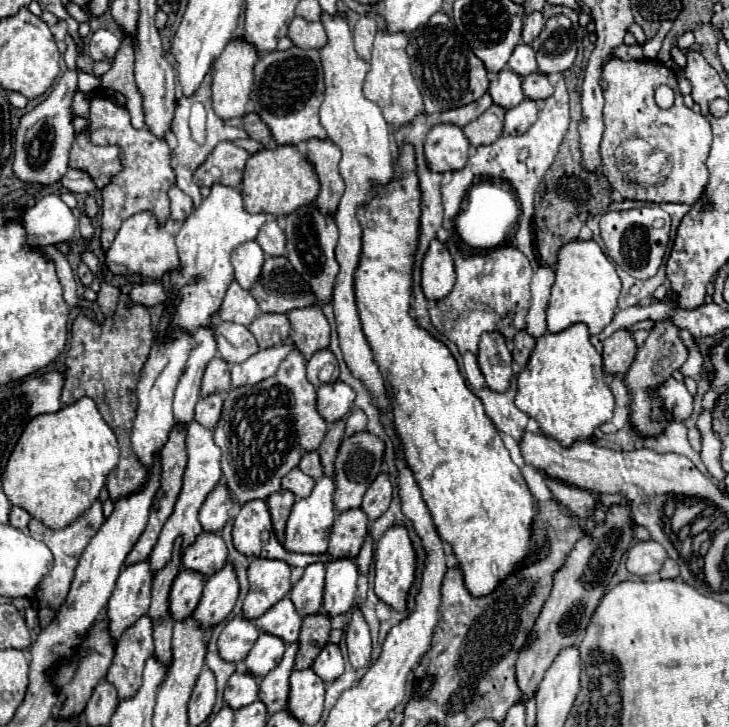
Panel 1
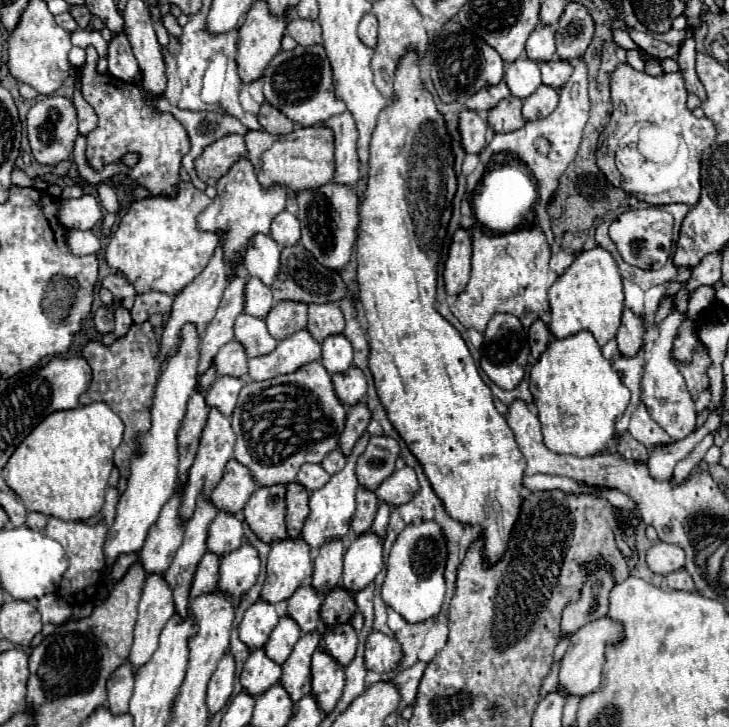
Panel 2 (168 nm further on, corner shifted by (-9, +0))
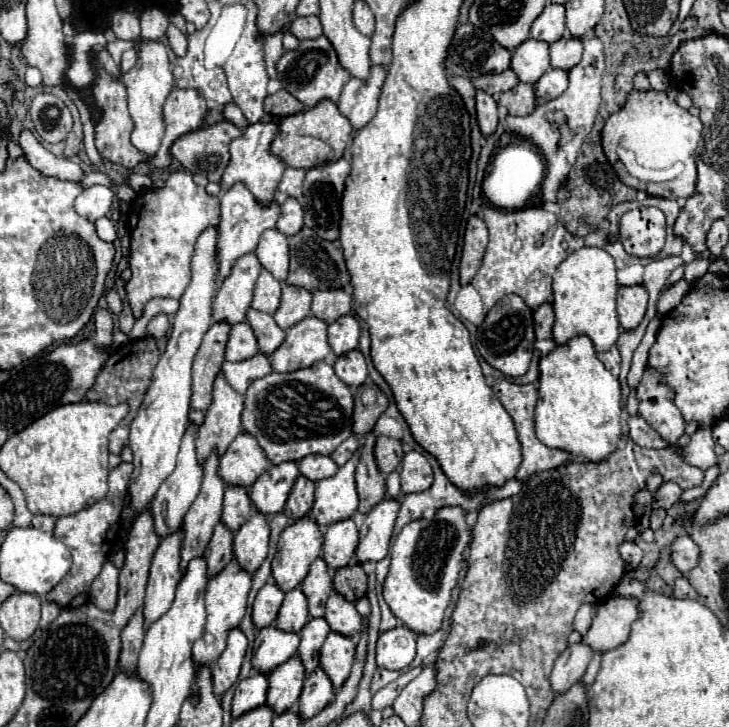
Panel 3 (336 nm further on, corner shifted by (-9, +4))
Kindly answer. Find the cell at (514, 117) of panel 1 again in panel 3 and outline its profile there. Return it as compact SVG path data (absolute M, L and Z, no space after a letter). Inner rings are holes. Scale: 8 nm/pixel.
M551 68L547 70L539 82L535 84L535 94L537 94L537 102L547 102L553 100L557 96L561 96L567 88L567 70L559 70L559 68Z

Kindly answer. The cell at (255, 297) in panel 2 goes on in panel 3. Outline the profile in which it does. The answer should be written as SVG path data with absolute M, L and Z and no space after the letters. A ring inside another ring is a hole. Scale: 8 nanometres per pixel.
M261 270L259 280L255 284L255 296L251 308L273 314L279 308L279 300L281 300L281 284L271 276L271 272Z

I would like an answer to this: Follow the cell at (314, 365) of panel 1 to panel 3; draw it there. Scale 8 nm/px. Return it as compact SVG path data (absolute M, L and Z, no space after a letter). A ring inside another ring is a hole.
M353 314L341 316L339 320L335 320L333 324L329 324L329 344L331 350L339 356L339 354L347 354L349 350L359 346L359 320Z

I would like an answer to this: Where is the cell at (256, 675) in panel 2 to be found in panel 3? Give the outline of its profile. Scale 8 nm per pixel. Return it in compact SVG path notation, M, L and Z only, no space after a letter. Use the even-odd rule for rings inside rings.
M265 626L257 630L255 656L251 660L253 668L269 674L279 664L287 662L299 648L299 636L295 632L283 632L277 626Z

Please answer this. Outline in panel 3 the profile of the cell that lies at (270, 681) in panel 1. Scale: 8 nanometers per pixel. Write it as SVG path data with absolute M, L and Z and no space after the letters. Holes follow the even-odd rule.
M311 618L303 626L301 644L299 644L297 654L301 656L307 674L319 666L319 650L321 650L329 632L331 632L331 628L329 628L327 620L323 620L323 618Z

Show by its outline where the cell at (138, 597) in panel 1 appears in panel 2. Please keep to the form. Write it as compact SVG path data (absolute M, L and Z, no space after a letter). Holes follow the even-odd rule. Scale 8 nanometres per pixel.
M173 494L169 502L163 506L157 524L149 530L145 546L139 552L139 560L143 560L143 568L147 568L147 576L157 574L163 576L183 542L183 522L177 514L181 504L181 496Z

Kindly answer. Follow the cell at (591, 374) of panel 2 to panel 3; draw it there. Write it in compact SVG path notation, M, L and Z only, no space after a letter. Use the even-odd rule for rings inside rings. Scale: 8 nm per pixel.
M577 336L541 358L537 388L535 432L545 446L585 456L589 462L603 462L615 452L621 438L621 386L597 360L587 336Z

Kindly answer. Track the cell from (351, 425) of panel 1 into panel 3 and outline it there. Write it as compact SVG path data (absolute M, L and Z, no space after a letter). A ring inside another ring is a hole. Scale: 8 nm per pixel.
M359 452L351 456L351 460L339 468L339 472L331 478L319 480L315 486L315 504L311 508L311 516L317 524L331 524L343 518L349 518L357 512L357 490L355 490L355 468L359 464Z

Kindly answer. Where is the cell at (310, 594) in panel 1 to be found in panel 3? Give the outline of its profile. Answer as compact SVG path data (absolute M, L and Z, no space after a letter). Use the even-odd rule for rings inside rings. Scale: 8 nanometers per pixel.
M345 518L335 524L329 524L323 542L323 558L329 564L329 568L337 570L347 566L351 556L355 554L357 544L359 544L359 530L353 518Z

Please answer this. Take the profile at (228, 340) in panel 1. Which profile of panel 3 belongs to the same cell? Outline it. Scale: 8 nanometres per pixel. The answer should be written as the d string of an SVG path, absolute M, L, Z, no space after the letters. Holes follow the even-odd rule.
M249 310L247 312L247 322L251 324L251 328L255 330L257 342L259 342L259 350L265 354L273 354L285 340L285 332L275 324L273 316L267 312L259 312L259 310Z

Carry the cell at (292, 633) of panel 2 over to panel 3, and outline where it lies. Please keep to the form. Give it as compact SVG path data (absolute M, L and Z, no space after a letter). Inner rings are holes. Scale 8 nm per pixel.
M299 588L287 592L285 600L281 604L277 622L275 622L277 628L299 632L307 624L307 620L309 620L309 612L307 612L307 598L305 598L305 594Z

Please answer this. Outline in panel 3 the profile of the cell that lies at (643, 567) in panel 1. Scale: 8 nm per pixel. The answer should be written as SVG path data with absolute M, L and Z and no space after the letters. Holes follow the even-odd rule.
M683 534L679 536L673 544L671 544L671 560L673 564L687 574L689 570L693 570L699 564L701 558L701 548L691 540L691 536Z

